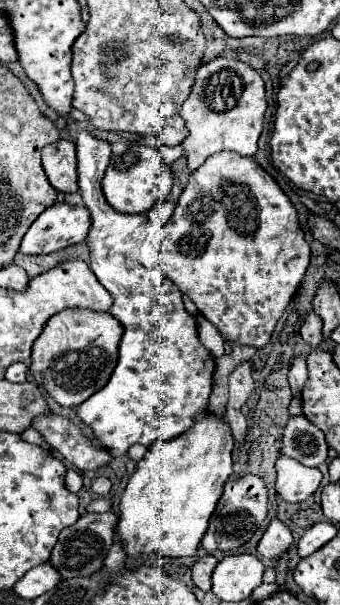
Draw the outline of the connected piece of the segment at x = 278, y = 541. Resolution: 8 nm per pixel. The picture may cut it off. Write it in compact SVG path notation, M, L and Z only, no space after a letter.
M274 518L266 528L264 536L260 538L256 550L258 550L258 556L262 558L278 558L290 546L292 546L292 532L278 518Z

